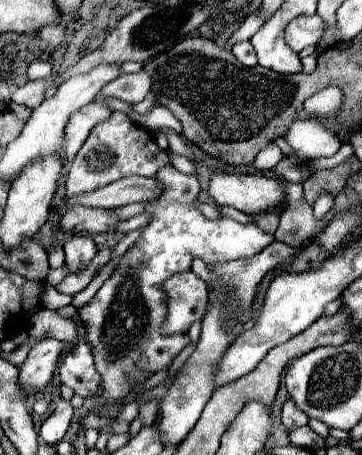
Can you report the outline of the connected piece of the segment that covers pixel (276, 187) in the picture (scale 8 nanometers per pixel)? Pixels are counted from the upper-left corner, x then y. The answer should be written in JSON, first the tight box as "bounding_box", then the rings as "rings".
{"bounding_box":[208,173,284,215],"rings":[[[216,173],[210,179],[208,195],[216,201],[216,205],[230,205],[248,215],[284,203],[282,183],[278,183],[276,179],[268,179],[262,173]]]}

